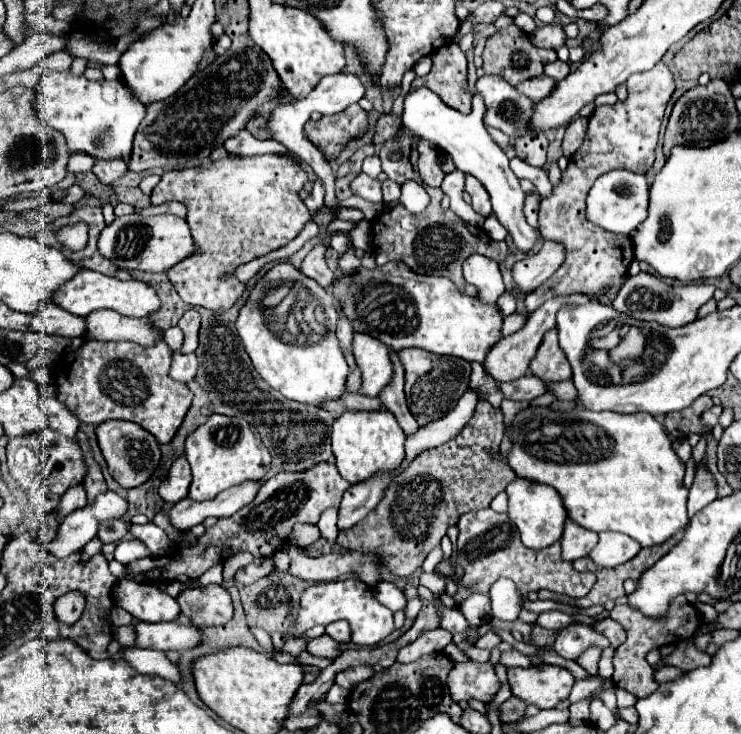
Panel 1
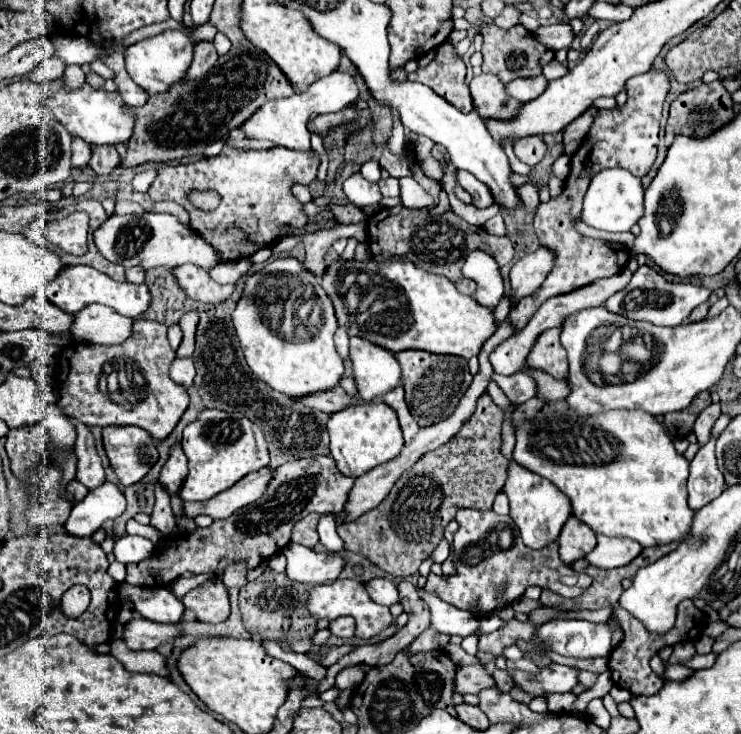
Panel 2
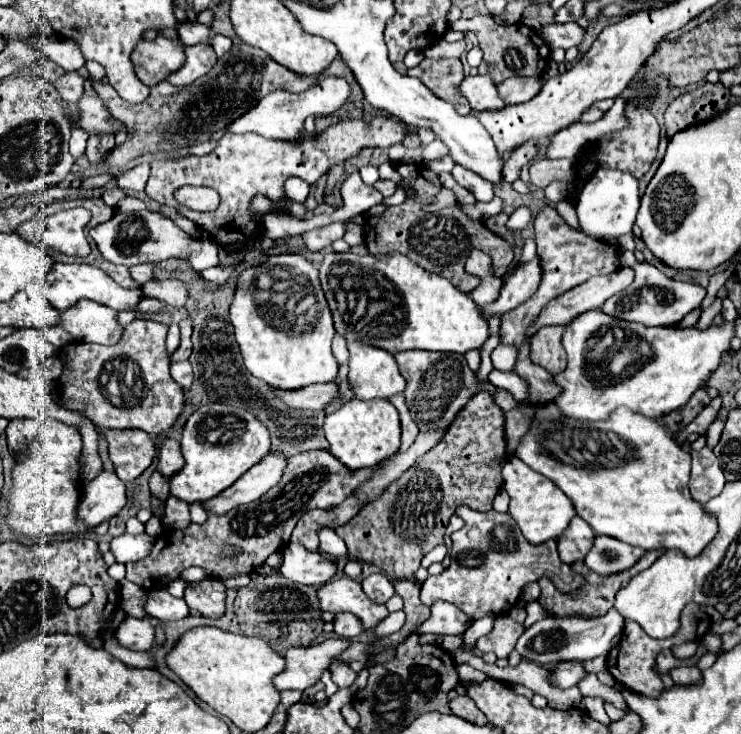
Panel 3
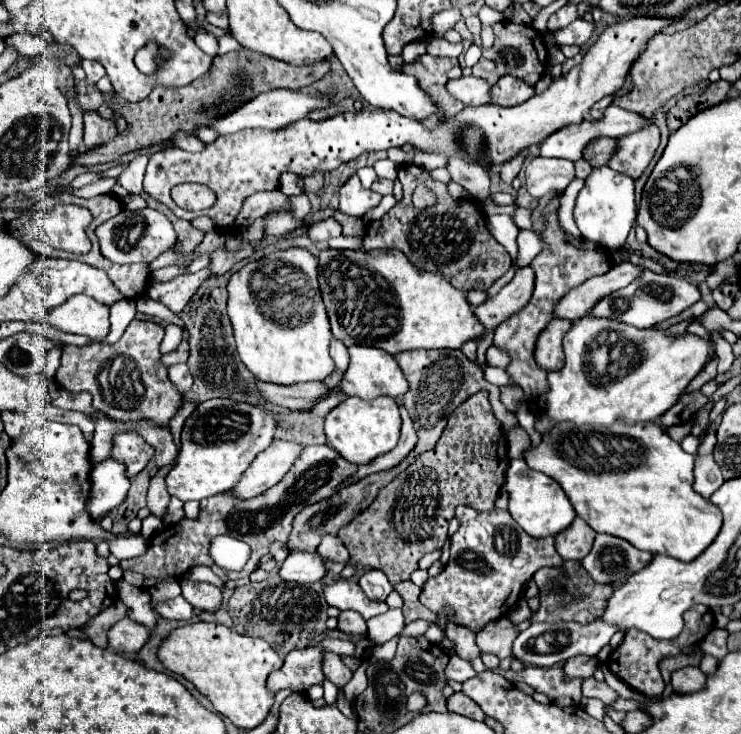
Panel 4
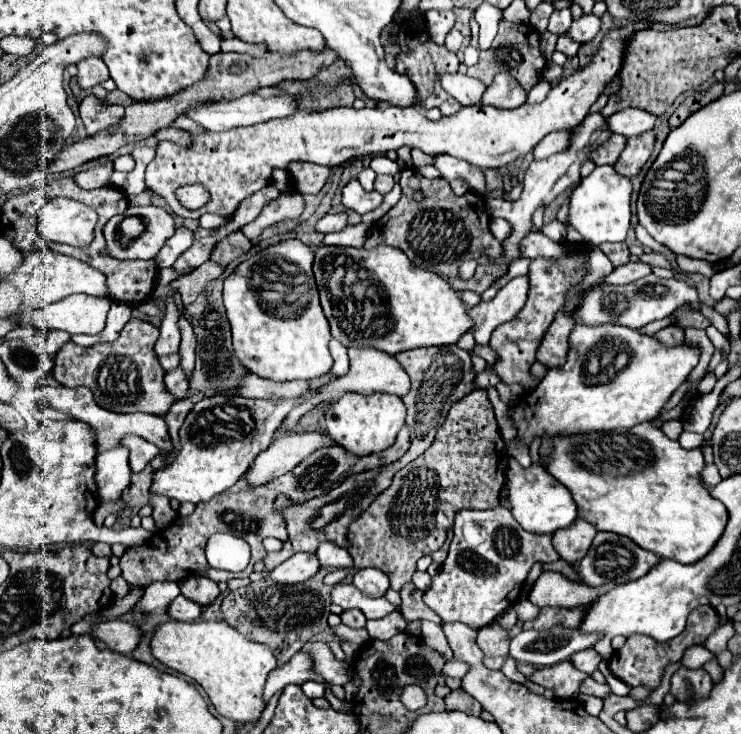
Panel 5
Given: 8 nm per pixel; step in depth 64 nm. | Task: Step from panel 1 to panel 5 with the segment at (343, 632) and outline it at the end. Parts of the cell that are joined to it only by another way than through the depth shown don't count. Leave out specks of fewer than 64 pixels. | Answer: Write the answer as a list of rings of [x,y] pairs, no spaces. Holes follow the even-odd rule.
[[[344,610],[340,614],[340,618],[348,628],[364,628],[366,626],[366,618],[362,616],[360,610]]]

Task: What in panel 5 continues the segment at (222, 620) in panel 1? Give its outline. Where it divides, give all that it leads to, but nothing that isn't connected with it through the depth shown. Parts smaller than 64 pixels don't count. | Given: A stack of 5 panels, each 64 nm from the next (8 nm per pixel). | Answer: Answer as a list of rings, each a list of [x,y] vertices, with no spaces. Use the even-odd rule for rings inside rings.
[[[188,576],[180,582],[180,590],[182,594],[200,604],[202,608],[204,606],[210,606],[218,596],[220,596],[220,590],[218,590],[218,584],[214,580],[208,580],[208,578],[200,578],[200,576]]]

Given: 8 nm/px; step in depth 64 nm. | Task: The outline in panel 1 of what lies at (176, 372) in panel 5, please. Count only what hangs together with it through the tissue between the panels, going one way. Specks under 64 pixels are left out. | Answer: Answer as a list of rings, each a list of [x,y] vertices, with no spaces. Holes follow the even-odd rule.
[[[172,354],[172,366],[170,366],[170,376],[178,382],[188,382],[196,376],[198,370],[198,358],[196,354]]]

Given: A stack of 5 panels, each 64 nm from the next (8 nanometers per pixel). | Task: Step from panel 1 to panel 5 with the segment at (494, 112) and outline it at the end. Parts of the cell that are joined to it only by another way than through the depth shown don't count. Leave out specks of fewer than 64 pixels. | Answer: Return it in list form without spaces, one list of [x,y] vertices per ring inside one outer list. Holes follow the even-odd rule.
[[[444,74],[440,80],[442,80],[442,88],[462,106],[478,104],[486,90],[486,86],[480,80],[470,78],[466,74]]]

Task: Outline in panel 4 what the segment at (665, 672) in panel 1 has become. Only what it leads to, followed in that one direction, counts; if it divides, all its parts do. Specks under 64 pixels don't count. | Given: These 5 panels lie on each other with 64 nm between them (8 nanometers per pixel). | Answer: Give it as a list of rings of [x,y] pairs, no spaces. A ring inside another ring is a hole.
[[[686,666],[672,672],[672,686],[674,686],[674,692],[678,694],[698,692],[704,688],[704,684],[706,684],[706,674],[700,668]]]

